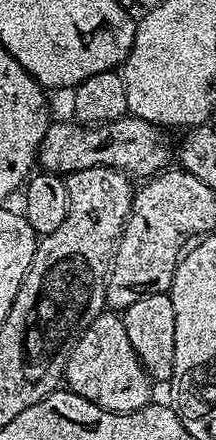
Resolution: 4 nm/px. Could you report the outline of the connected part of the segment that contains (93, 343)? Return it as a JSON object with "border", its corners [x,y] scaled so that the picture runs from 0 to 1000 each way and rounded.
{"border":[[[481,705],[426,741],[389,750],[324,800],[296,873],[319,889],[370,895],[370,905],[407,905],[407,914],[463,923],[486,936],[625,936],[699,916],[699,859],[630,795],[611,795],[611,777],[593,777],[593,750],[574,750],[560,716]]]}

